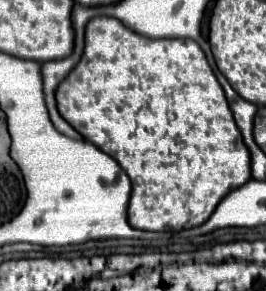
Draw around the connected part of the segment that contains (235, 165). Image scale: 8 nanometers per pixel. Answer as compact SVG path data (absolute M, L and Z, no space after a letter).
M94 17L86 25L86 41L84 41L84 53L78 65L68 73L68 77L58 85L56 89L56 107L58 113L90 143L94 143L100 151L108 153L112 159L118 161L118 165L128 173L132 181L132 195L128 203L128 223L134 229L144 229L144 231L182 231L190 227L202 225L216 205L232 191L250 181L250 153L242 141L242 135L234 123L234 117L230 113L228 101L224 97L224 91L214 77L204 51L198 47L196 41L192 39L148 39L142 37L128 27L124 27L118 19L114 17Z

